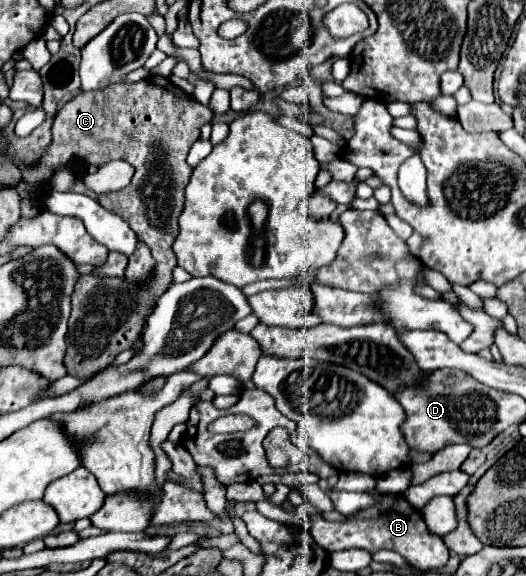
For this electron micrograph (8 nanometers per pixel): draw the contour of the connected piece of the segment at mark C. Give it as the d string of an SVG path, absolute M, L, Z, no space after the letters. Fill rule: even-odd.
M148 77L148 79L132 83L132 85L120 83L120 85L114 85L112 91L114 91L112 95L102 95L102 91L94 91L94 93L82 91L74 99L70 99L58 111L58 115L54 119L54 127L52 127L54 141L48 147L48 153L42 157L42 163L38 167L26 169L22 183L20 183L22 187L16 187L16 191L22 199L34 199L34 195L40 191L42 183L50 179L54 167L68 163L68 159L72 159L72 157L80 157L86 163L92 163L96 167L100 167L108 161L114 161L114 159L128 161L134 167L134 175L132 175L132 181L128 187L114 191L114 193L100 195L98 201L106 211L116 213L124 221L128 221L132 231L136 231L138 239L148 243L156 265L154 265L150 277L142 283L130 283L124 277L122 279L120 277L98 279L96 275L82 275L78 279L76 289L72 293L72 317L68 321L68 333L66 333L68 351L64 357L64 365L68 369L68 375L72 375L72 377L88 377L88 375L92 375L92 371L100 371L100 367L108 367L118 353L132 347L142 333L146 317L154 311L156 301L170 287L172 271L178 265L176 255L172 251L172 243L178 235L178 217L184 209L184 189L186 189L190 173L192 173L190 165L186 163L186 155L190 151L190 145L200 137L200 125L212 121L212 111L208 107L200 105L192 95L180 91L166 77Z

